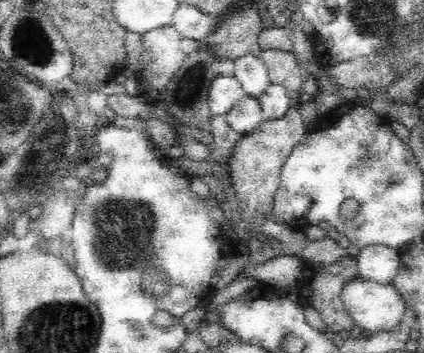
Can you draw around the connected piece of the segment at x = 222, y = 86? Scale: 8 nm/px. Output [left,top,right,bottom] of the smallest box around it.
[208,75,245,116]

